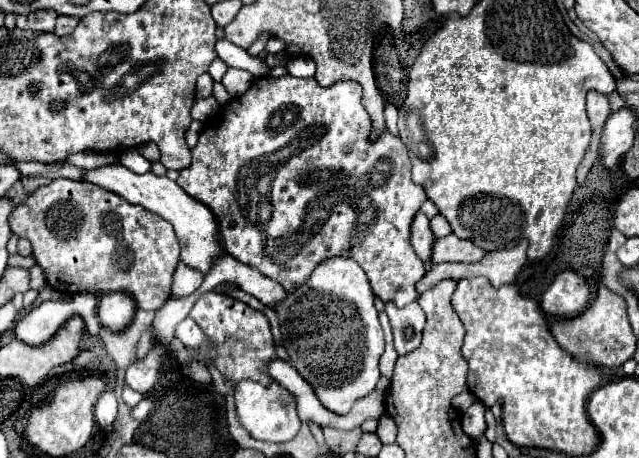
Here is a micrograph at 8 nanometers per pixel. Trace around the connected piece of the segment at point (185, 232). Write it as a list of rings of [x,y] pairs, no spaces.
[[[117,164],[117,166],[101,166],[101,168],[87,170],[85,180],[109,192],[115,192],[127,202],[139,204],[145,210],[159,214],[163,220],[167,220],[175,228],[177,240],[181,244],[181,262],[185,262],[187,266],[207,274],[207,270],[211,270],[211,262],[215,262],[215,254],[227,254],[219,242],[219,226],[215,226],[215,216],[211,214],[211,210],[207,210],[207,206],[203,206],[201,202],[191,198],[187,192],[183,192],[167,176],[155,176],[153,172],[135,174],[129,168]]]

